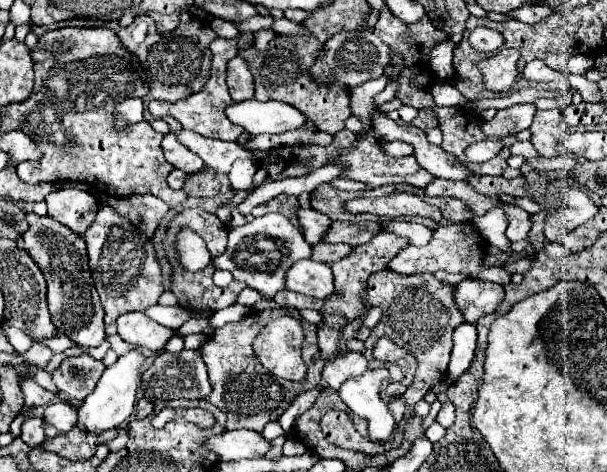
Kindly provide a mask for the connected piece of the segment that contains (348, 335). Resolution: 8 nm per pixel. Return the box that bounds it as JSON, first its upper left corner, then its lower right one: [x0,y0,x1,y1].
[318,234,408,362]

